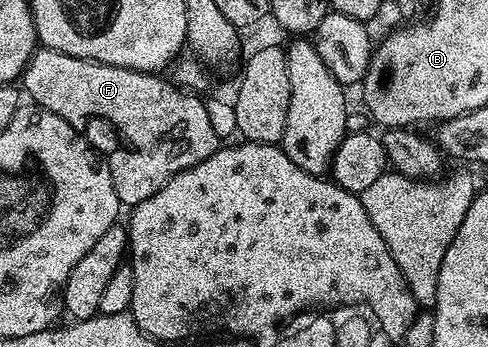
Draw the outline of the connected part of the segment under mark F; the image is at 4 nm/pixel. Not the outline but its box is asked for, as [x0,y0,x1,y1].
[21,47,221,207]

